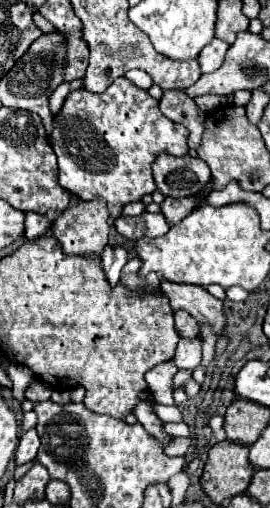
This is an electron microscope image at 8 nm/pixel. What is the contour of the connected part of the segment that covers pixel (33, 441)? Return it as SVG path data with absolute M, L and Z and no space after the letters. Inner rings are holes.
M34 428L26 430L20 438L18 448L16 448L16 464L26 464L26 462L34 460L38 448L40 448L40 440L38 440L36 430Z

